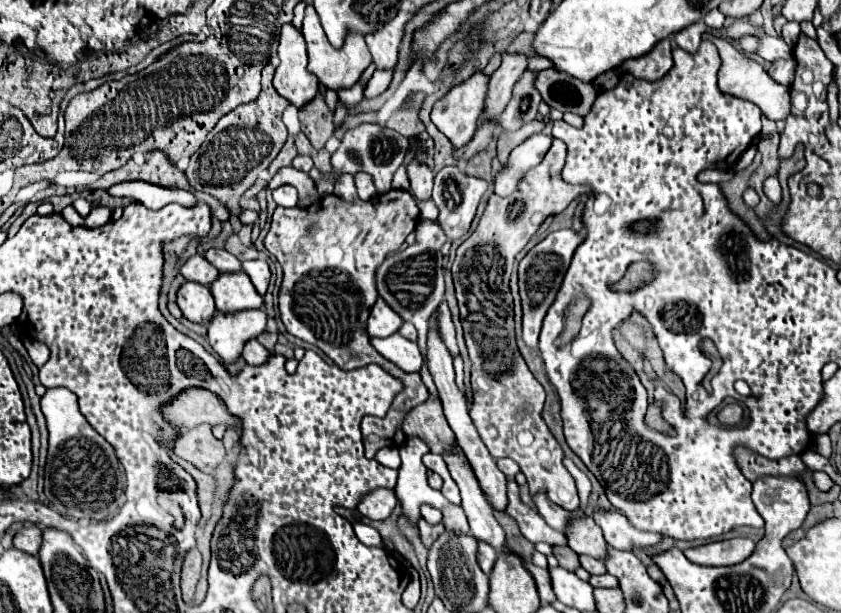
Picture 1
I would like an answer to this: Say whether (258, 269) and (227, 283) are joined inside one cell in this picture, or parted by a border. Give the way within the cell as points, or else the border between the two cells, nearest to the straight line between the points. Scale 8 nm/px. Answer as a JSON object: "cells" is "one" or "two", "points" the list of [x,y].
{"cells":"two","points":[[242,271],[244,271],[250,277],[252,284],[254,284],[255,286],[255,289],[263,297]]}

